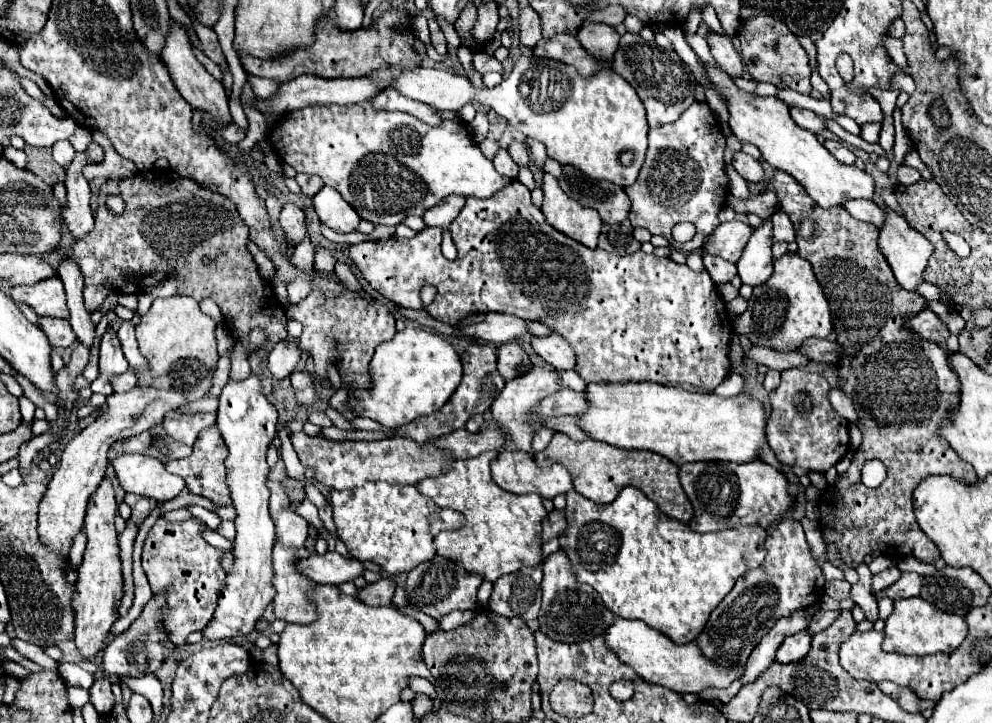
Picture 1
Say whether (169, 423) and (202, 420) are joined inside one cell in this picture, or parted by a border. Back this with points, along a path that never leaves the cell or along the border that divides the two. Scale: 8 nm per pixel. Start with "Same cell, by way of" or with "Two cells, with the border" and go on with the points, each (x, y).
Same cell, by way of (185, 426)

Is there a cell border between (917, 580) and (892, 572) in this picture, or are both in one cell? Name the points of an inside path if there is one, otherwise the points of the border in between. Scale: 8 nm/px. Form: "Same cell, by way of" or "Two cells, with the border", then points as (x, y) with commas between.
Two cells, with the border (874, 594), (881, 592), (883, 589), (888, 589), (891, 585), (893, 585), (893, 583), (896, 583), (899, 580), (899, 577), (901, 577), (902, 573)

